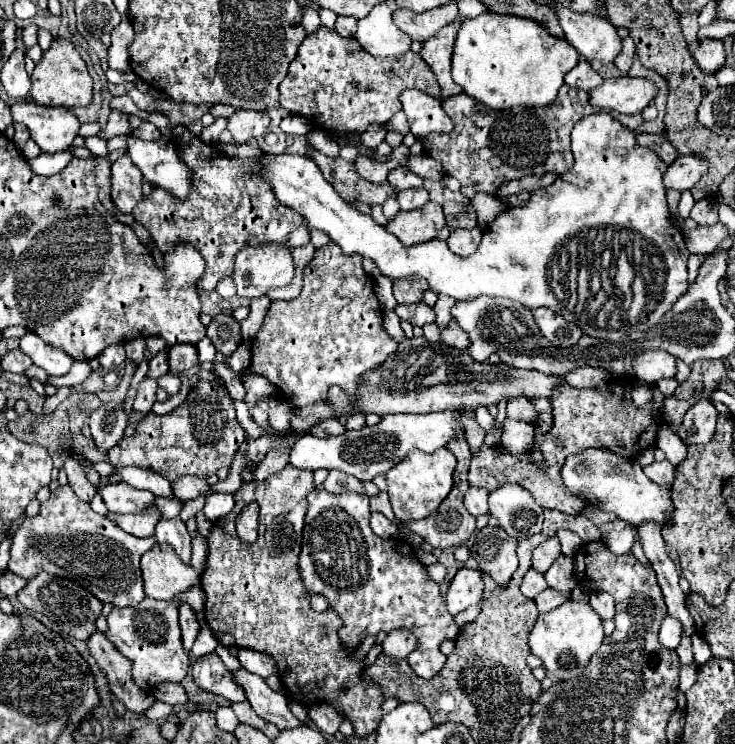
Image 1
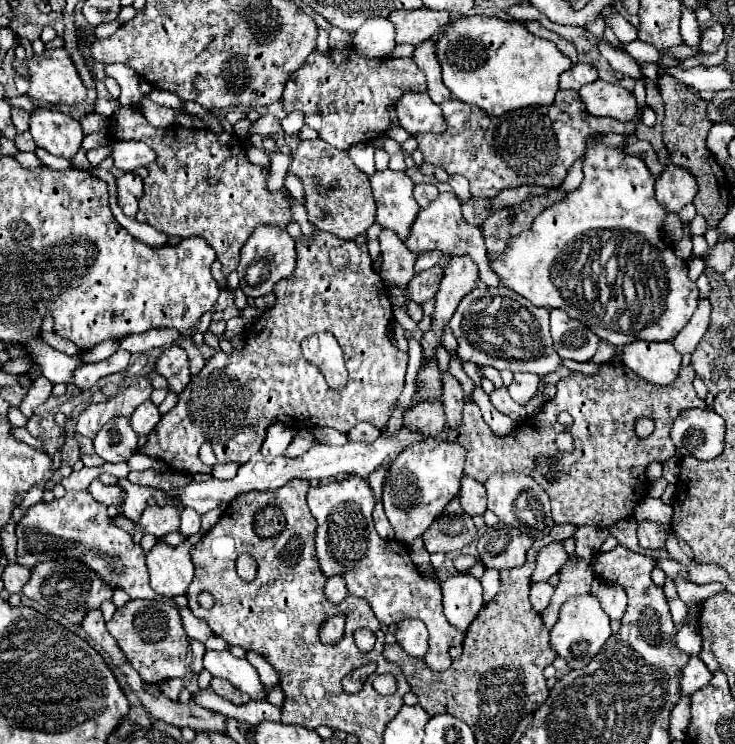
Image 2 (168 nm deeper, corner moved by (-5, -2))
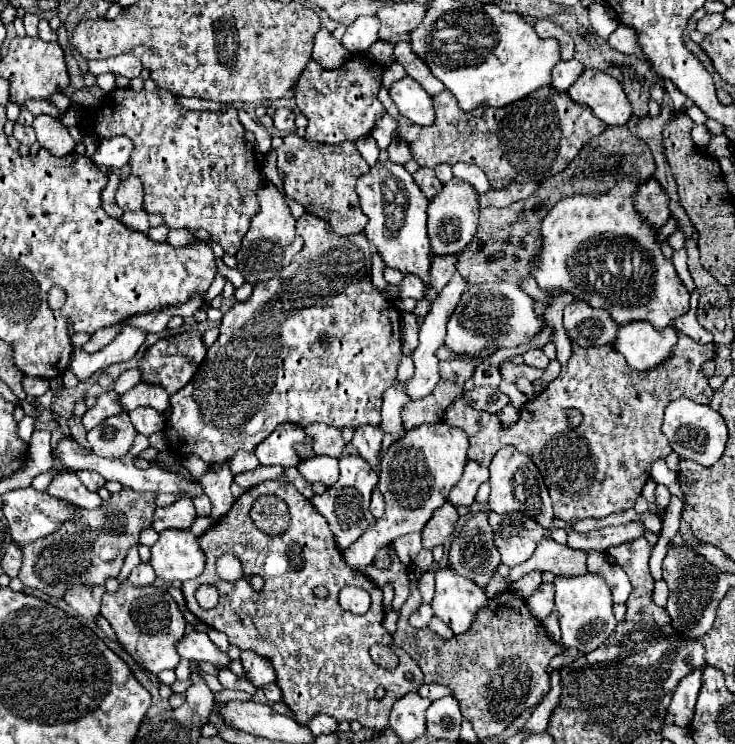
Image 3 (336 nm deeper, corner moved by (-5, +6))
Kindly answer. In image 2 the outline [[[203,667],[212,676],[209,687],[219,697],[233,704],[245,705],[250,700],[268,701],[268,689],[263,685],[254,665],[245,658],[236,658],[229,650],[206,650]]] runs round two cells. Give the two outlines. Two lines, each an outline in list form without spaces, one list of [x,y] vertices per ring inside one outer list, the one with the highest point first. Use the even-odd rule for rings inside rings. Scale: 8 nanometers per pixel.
[[[206,650],[203,667],[212,677],[219,677],[233,684],[251,700],[268,701],[268,689],[263,685],[254,665],[245,658],[236,658],[229,650],[222,652]]]
[[[212,677],[209,687],[213,689],[213,692],[217,693],[219,697],[228,702],[232,702],[233,704],[245,705],[251,700],[251,697],[248,697],[247,694],[240,692],[233,684],[228,683],[227,680],[220,679],[219,677]]]

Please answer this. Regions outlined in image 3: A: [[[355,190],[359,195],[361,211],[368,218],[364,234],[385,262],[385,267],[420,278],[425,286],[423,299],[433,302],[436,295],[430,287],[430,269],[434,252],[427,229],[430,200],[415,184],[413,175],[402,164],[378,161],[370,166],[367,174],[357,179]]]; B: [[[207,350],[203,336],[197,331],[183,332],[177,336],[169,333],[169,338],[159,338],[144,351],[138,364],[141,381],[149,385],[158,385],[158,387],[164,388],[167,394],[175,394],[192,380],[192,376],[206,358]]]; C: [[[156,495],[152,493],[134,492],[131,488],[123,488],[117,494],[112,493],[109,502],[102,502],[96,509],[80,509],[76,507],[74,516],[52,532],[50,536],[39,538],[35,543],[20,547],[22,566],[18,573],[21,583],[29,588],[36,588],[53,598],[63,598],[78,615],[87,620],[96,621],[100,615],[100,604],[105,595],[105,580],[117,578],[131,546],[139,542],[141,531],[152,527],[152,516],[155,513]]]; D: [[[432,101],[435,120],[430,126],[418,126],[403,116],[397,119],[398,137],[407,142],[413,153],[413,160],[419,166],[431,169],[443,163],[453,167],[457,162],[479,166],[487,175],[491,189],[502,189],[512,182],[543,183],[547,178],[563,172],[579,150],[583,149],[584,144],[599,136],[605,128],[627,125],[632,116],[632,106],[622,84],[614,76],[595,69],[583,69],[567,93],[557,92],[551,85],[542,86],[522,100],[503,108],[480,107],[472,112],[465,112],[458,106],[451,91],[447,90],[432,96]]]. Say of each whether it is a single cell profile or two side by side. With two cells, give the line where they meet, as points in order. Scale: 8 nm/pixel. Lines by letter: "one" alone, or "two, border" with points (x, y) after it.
A: one
B: one
C: two, border (104, 585), (74, 584), (65, 593), (64, 598)
D: two, border (566, 94), (576, 103), (584, 104), (607, 126)

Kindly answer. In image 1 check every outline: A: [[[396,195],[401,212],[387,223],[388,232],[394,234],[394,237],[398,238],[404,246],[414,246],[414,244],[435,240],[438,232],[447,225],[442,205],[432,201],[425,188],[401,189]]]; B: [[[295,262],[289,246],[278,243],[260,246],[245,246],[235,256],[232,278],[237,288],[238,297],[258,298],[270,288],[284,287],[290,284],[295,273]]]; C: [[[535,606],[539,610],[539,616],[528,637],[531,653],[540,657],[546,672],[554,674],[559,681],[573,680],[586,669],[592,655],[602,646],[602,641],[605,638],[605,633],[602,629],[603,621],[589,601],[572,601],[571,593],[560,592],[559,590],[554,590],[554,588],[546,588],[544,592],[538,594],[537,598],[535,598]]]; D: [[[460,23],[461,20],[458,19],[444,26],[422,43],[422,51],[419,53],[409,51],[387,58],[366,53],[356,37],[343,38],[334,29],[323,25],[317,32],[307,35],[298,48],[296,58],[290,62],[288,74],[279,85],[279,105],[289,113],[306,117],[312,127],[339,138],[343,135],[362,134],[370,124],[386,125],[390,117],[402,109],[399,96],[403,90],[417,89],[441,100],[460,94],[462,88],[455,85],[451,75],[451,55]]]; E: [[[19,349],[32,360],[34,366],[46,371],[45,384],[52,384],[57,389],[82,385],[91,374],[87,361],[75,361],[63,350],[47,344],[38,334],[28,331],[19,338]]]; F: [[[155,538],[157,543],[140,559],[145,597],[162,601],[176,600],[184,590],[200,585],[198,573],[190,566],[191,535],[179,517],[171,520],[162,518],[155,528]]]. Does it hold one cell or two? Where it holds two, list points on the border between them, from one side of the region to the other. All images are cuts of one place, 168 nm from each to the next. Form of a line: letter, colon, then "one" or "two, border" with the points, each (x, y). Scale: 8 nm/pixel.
A: two, border (430, 200), (416, 209), (401, 211)
B: one
C: two, border (570, 599), (568, 598), (548, 611), (539, 613)
D: two, border (419, 52), (421, 59), (429, 68), (438, 84), (439, 97)
E: two, border (74, 360), (69, 369), (62, 375), (47, 375)
F: two, border (157, 543), (169, 543), (175, 552), (189, 565)

